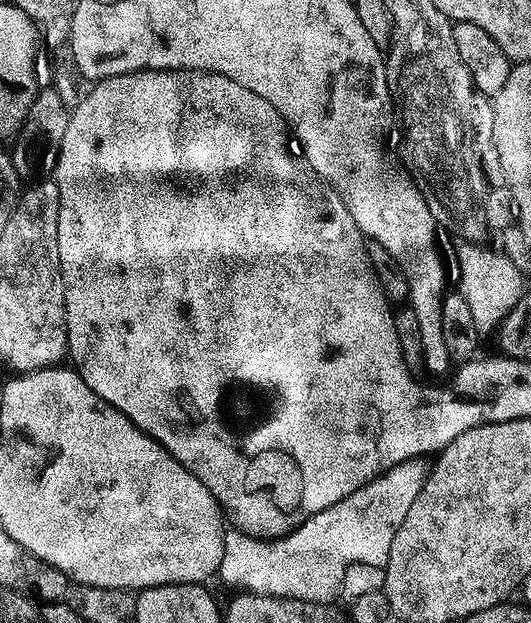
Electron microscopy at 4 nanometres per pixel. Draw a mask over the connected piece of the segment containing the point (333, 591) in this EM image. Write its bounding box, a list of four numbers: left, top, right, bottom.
[219,458,430,604]

